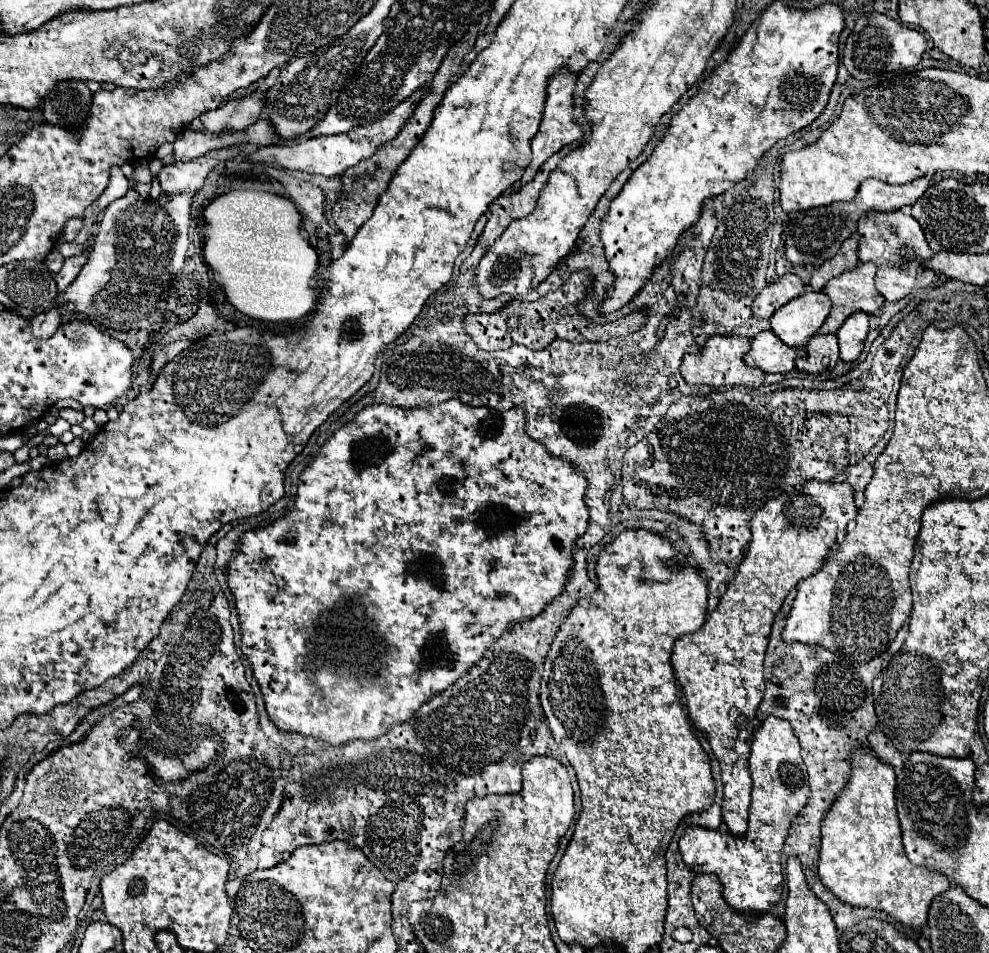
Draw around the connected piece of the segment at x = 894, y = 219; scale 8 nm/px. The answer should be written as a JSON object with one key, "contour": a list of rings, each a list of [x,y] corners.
{"contour":[[[871,210],[865,218],[859,220],[857,236],[861,236],[857,248],[859,262],[877,264],[875,286],[885,300],[895,302],[917,288],[927,288],[937,282],[937,274],[921,266],[921,262],[927,260],[933,254],[933,250],[927,246],[925,234],[913,216],[907,216],[901,210],[893,210],[893,212]]]}

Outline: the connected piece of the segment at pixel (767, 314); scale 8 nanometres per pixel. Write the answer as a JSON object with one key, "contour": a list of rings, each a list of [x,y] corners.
{"contour":[[[797,274],[779,276],[773,284],[767,284],[761,294],[757,294],[751,310],[759,318],[771,318],[775,310],[779,310],[785,302],[807,292],[807,284]]]}

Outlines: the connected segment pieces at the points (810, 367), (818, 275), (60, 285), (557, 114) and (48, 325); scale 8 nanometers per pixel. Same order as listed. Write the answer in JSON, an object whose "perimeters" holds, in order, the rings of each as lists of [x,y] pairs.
{"perimeters":[[[[815,334],[807,342],[807,356],[797,358],[797,368],[809,374],[833,368],[839,362],[839,346],[835,334]]],[[[823,262],[821,266],[815,268],[815,272],[813,272],[811,280],[809,280],[809,286],[811,286],[813,290],[821,292],[823,286],[825,286],[825,284],[829,282],[829,278],[833,278],[833,276],[835,276],[835,274],[829,270],[829,262]]],[[[87,252],[65,260],[63,268],[55,274],[55,282],[57,282],[57,290],[59,290],[59,292],[63,292],[63,290],[77,278],[77,274],[81,272],[81,268],[83,268],[85,262],[87,262]]],[[[561,70],[557,74],[553,74],[553,78],[549,78],[549,90],[547,90],[547,100],[545,100],[545,112],[543,112],[543,120],[541,120],[541,126],[539,126],[539,132],[531,138],[531,150],[533,150],[533,158],[531,158],[531,164],[527,166],[523,178],[521,178],[521,184],[529,184],[533,182],[537,170],[541,168],[541,164],[553,156],[555,152],[559,152],[563,146],[583,138],[583,130],[575,124],[575,118],[573,118],[573,88],[575,88],[575,82],[577,82],[577,74],[569,72],[569,70]]],[[[53,308],[49,312],[43,312],[39,316],[35,316],[31,320],[31,326],[33,326],[33,332],[37,334],[37,338],[49,338],[55,334],[57,326],[61,326],[61,314],[59,314],[59,308]]]]}

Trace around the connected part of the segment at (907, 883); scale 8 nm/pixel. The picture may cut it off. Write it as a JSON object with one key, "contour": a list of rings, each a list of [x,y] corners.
{"contour":[[[853,748],[851,752],[851,778],[821,822],[821,850],[819,850],[819,878],[837,894],[839,900],[851,906],[869,906],[893,916],[901,924],[923,928],[927,922],[929,902],[949,888],[949,880],[939,870],[913,866],[905,856],[901,844],[901,830],[895,808],[895,772],[893,766],[881,764],[869,748]]]}

